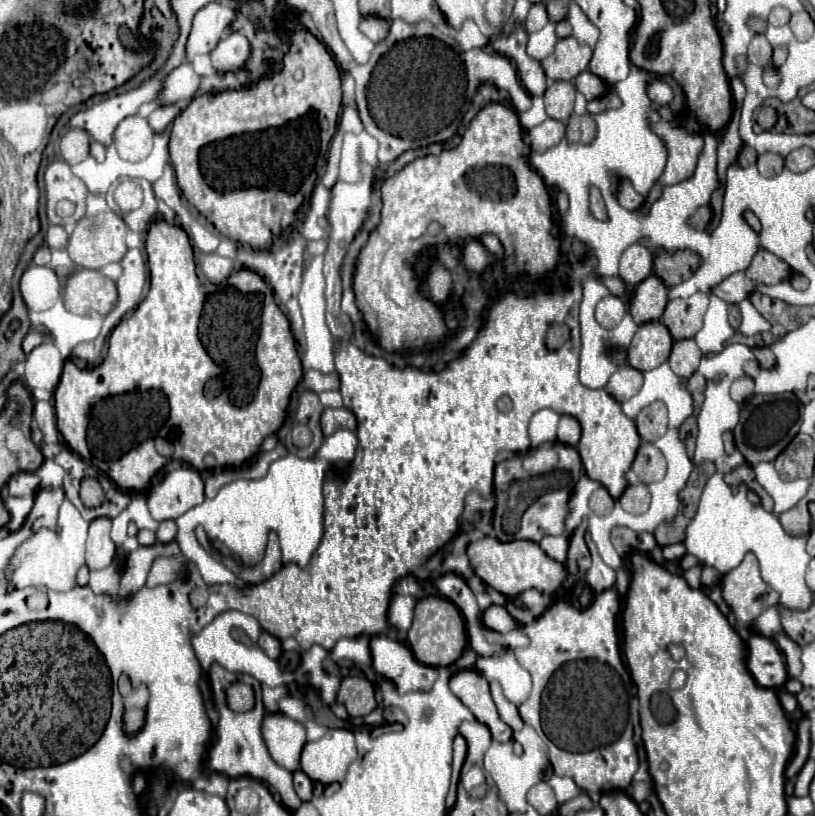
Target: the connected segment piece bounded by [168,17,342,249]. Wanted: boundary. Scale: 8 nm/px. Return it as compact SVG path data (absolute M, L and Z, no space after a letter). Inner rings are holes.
M290 17L290 19L280 19L280 25L284 29L290 29L292 31L292 43L290 43L290 51L284 55L284 61L282 61L282 71L278 75L274 73L268 73L264 79L260 79L260 83L256 83L254 87L248 87L248 89L238 89L238 91L222 91L222 93L208 93L204 97L198 97L198 99L192 99L192 103L174 119L172 123L172 129L170 129L170 143L168 143L168 149L170 149L170 157L172 157L172 167L174 167L174 173L176 173L176 183L182 191L182 195L186 197L186 201L190 205L194 205L214 227L220 235L228 237L228 239L234 239L238 243L244 243L244 245L250 245L252 249L266 249L274 243L274 237L280 237L288 231L288 227L296 221L298 217L298 211L304 203L308 203L312 191L314 191L314 185L316 185L316 177L318 177L318 169L322 165L326 165L326 153L328 153L328 145L330 145L330 139L332 135L336 133L336 123L338 123L338 113L340 113L340 107L342 107L342 89L340 89L340 71L332 59L332 55L326 51L326 47L304 27L296 21L296 17ZM200 155L208 155L208 181L202 177L202 171L200 171ZM234 181L256 181L254 187L250 189L234 189Z

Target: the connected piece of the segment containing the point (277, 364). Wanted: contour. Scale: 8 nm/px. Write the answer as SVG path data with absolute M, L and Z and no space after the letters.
M156 221L150 225L148 235L146 235L146 253L148 253L148 267L150 267L150 291L146 299L138 305L136 311L132 311L130 317L122 319L118 327L112 331L110 341L108 341L108 355L102 361L102 365L98 365L92 371L82 371L72 361L66 361L64 373L54 393L56 425L58 425L60 435L64 437L64 443L82 459L90 461L100 471L104 471L120 489L138 491L138 493L146 493L152 477L170 461L188 461L200 473L208 473L208 471L216 471L224 467L240 467L246 461L250 461L258 453L264 437L276 433L282 427L288 405L290 405L290 395L302 377L302 365L296 351L296 341L290 333L288 319L280 311L280 307L274 303L272 289L260 275L256 275L250 269L240 269L230 275L230 281L222 291L204 295L204 287L196 277L194 251L192 251L186 231L178 225L168 225L166 221Z

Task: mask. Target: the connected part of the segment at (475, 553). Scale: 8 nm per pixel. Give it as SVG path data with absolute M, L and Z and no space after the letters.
M484 537L468 545L468 557L476 575L506 597L516 597L532 587L538 589L540 593L554 595L556 591L562 589L562 583L566 579L566 567L560 561L548 557L542 551L542 547L534 541L500 543L498 539Z

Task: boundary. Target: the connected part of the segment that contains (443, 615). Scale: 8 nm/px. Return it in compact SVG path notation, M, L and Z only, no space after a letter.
M426 597L418 601L414 611L414 621L408 631L408 641L414 657L422 665L430 665L430 667L452 665L466 647L466 625L460 609L444 597Z

